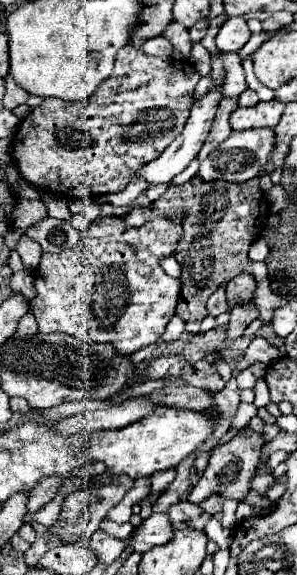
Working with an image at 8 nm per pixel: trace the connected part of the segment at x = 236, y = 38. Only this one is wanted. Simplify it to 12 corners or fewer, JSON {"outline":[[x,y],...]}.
{"outline":[[229,18],[217,34],[221,52],[239,52],[251,32],[243,18]]}

